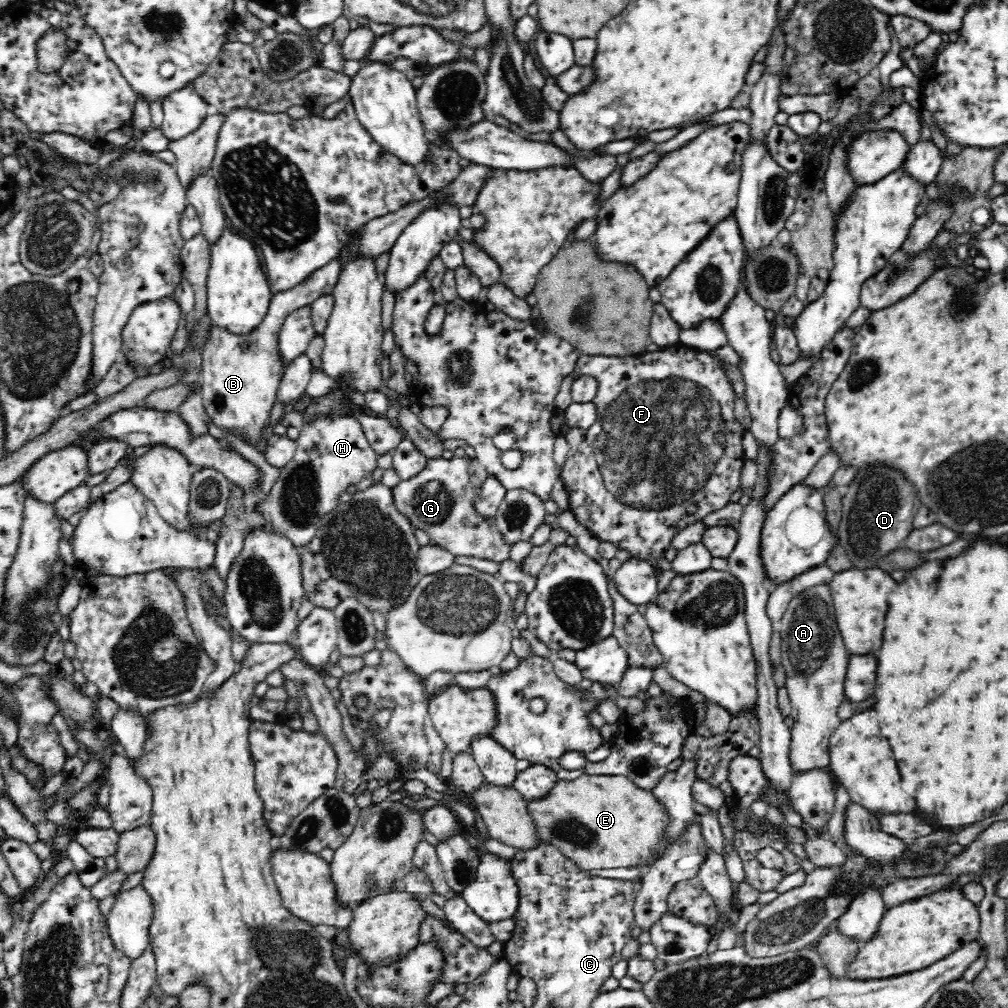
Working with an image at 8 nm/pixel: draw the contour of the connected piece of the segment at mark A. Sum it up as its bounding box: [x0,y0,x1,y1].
[778,581,855,770]

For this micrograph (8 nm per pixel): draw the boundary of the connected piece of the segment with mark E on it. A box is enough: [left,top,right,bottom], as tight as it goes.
[527,773,666,871]

